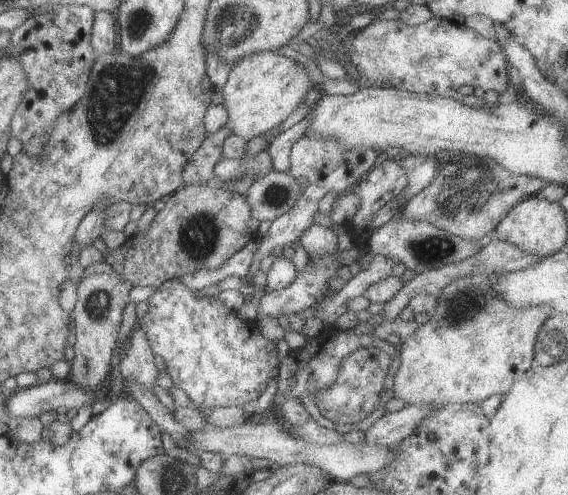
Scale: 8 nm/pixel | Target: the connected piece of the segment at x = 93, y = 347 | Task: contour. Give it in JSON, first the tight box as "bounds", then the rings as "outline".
{"bounds":[69,274,132,390],"outline":[[[90,274],[78,284],[78,300],[71,317],[75,322],[72,344],[75,349],[69,378],[79,388],[95,390],[96,386],[109,380],[113,370],[111,356],[113,350],[120,345],[119,330],[123,318],[123,310],[130,302],[132,284],[119,274]]]}

